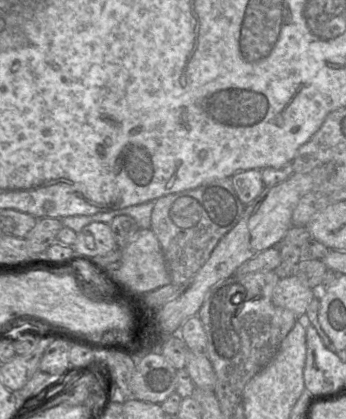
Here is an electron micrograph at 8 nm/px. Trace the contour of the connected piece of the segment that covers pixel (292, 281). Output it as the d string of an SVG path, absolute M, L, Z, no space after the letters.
M297 276L280 279L272 294L274 305L291 310L299 317L306 313L311 300L317 296L315 290L305 286Z

